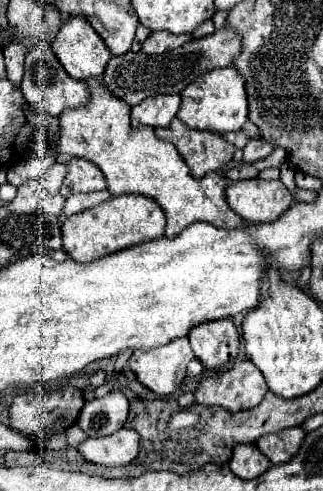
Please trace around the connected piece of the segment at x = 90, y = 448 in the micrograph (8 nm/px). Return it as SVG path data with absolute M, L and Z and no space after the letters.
M123 427L109 437L101 437L101 439L87 437L75 449L87 461L99 463L103 467L117 467L117 465L131 463L137 457L139 434Z

